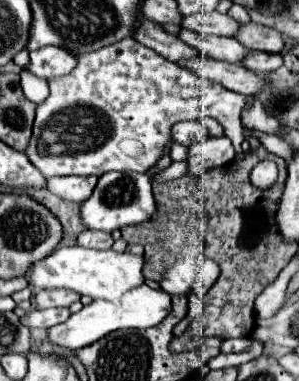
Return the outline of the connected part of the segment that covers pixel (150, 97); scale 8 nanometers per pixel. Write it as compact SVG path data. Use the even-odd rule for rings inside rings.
M123 39L87 53L77 61L77 67L69 75L49 81L51 95L37 107L37 119L25 155L41 175L45 175L45 179L57 175L101 177L109 171L145 173L163 157L165 147L171 143L171 127L179 121L201 117L199 85L201 79L193 75L193 71L185 71L185 67L169 63L135 39Z

